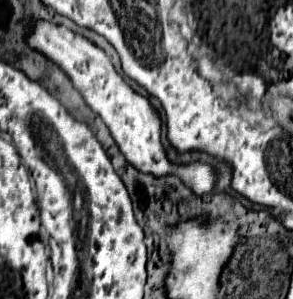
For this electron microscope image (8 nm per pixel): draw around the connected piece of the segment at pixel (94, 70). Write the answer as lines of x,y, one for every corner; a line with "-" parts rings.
48,21
32,23
32,33
28,37
28,43
32,45
32,49
42,51
48,59
52,59
56,65
60,65
60,69
64,69
70,75
74,87
82,93
82,97
92,107
92,111
96,111
102,117
102,121
108,125
112,137
116,139
118,147
122,151
122,155
138,171
152,173
156,177
168,175
168,173
184,177
184,181
188,181
188,187
196,195
206,195
206,193
214,191
216,181
218,181
218,173
210,163
194,161
194,163
188,163
188,165
176,165
168,159
166,147
160,141
160,137
162,137
162,117
160,117
160,113
152,107
148,97
138,95
122,79
122,75
116,73
112,61
108,59
108,55
100,47
90,43
86,37
76,35
68,27
52,25

